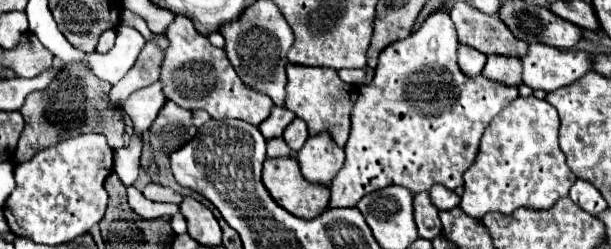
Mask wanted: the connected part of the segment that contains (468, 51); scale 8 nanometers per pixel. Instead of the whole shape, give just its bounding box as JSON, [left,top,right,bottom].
[458,44,486,76]

